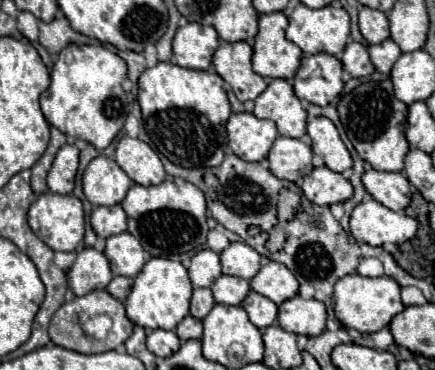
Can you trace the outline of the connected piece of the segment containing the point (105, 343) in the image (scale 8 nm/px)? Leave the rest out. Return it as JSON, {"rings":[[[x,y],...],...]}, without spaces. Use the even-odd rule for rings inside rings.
{"rings":[[[94,290],[82,298],[74,298],[72,302],[66,302],[62,304],[56,314],[52,316],[50,320],[50,328],[48,328],[48,334],[52,338],[52,342],[56,346],[62,346],[66,350],[74,350],[74,352],[80,352],[80,354],[98,354],[98,352],[106,352],[106,350],[114,350],[118,348],[120,344],[124,344],[130,336],[132,336],[132,330],[134,330],[134,324],[128,320],[126,316],[126,310],[124,310],[124,304],[120,300],[116,300],[114,296],[110,296],[106,290]],[[98,314],[108,314],[112,320],[114,320],[114,326],[110,330],[110,336],[106,340],[96,340],[96,338],[90,338],[86,336],[82,324],[92,318],[92,316],[98,316]]]}

